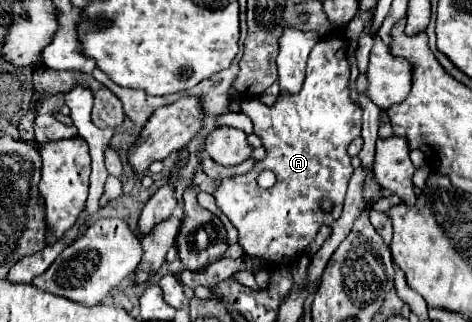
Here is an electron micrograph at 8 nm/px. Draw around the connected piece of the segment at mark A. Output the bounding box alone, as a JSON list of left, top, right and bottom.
[214,29,362,265]

